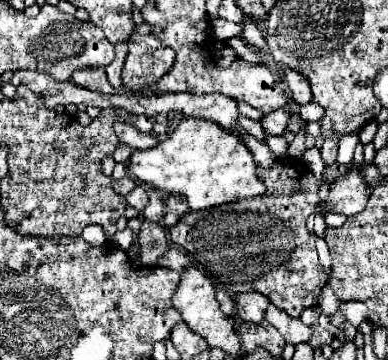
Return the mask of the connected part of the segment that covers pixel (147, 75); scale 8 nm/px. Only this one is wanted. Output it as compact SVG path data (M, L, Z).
M141 24L129 38L129 52L123 66L123 84L135 92L155 84L173 64L175 52L161 42L151 24Z

